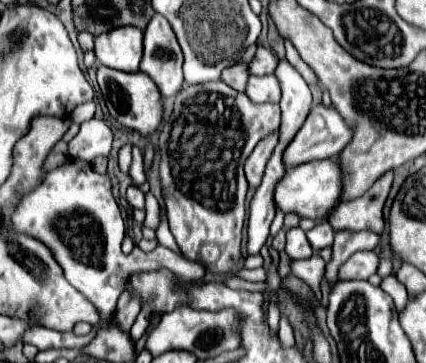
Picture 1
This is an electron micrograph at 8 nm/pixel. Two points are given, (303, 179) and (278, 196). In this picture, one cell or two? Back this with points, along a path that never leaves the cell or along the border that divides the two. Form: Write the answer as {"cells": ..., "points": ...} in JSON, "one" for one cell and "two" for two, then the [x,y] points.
{"cells":"one","points":[[289,187]]}

